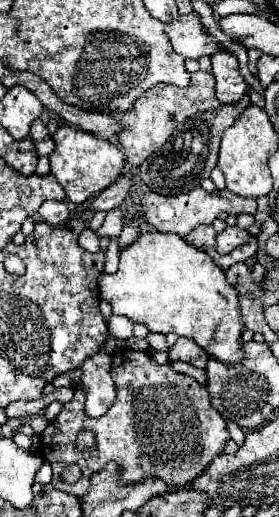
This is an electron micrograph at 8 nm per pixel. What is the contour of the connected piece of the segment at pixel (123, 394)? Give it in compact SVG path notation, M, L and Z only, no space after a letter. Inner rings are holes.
M121 349L113 355L111 377L117 385L117 399L99 419L85 413L83 389L77 389L69 403L61 405L59 401L53 401L45 409L45 417L51 423L41 435L41 455L53 467L51 485L55 489L83 497L91 475L101 471L107 461L117 463L125 485L157 475L157 479L165 479L169 487L185 487L185 483L193 483L195 475L201 475L201 471L205 471L205 467L209 467L209 463L223 453L225 443L229 441L225 419L211 407L209 391L193 377L175 373L167 363L157 365L145 351L129 349ZM81 429L91 429L95 433L97 447L93 451L79 451L75 447L75 439ZM71 463L77 463L83 471L81 479L73 485L59 479L61 471Z

